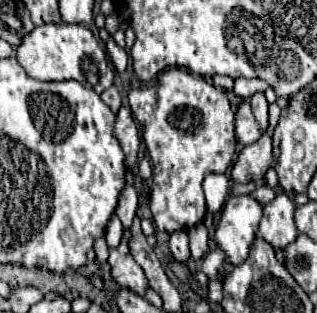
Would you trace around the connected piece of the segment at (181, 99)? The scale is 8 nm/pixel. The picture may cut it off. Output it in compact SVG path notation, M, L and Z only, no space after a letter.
M168 69L160 73L154 85L142 85L128 93L128 103L134 119L142 127L142 139L146 143L152 161L152 189L150 189L150 211L158 231L190 231L202 223L206 215L206 199L202 181L208 173L228 173L236 157L236 135L234 135L234 113L230 101L222 89L206 83L202 77L188 73L186 69Z

